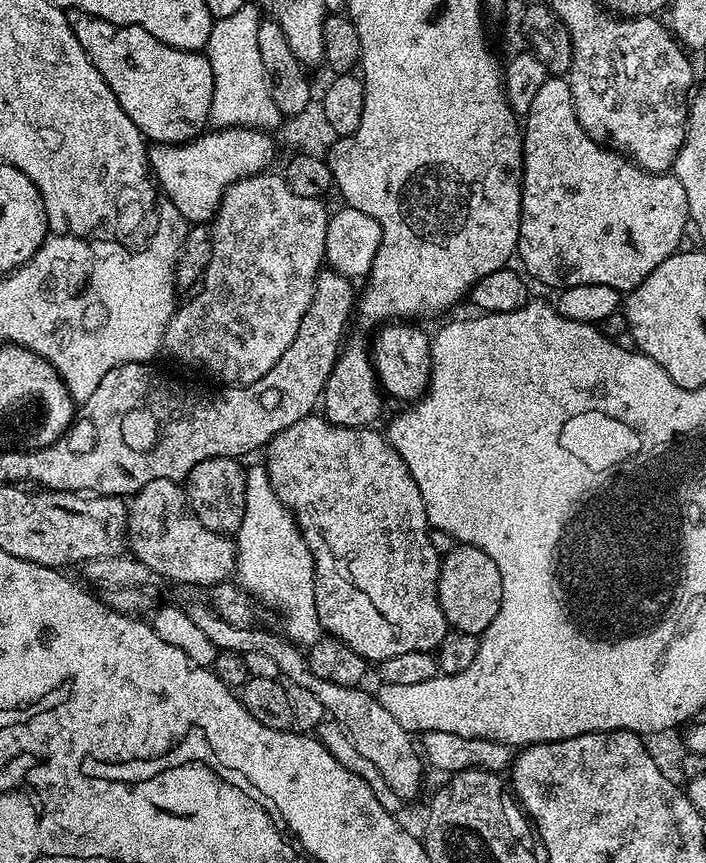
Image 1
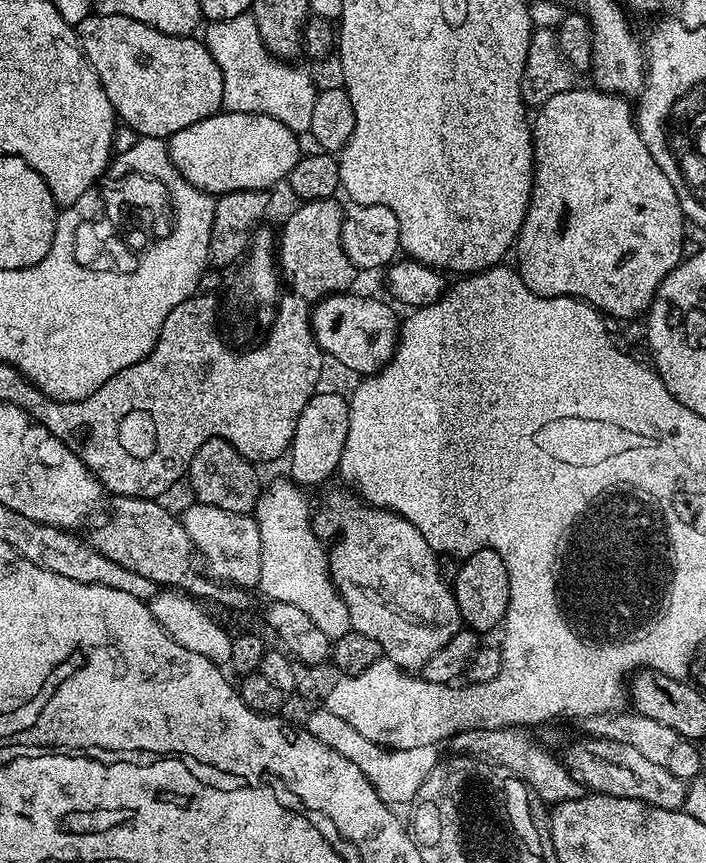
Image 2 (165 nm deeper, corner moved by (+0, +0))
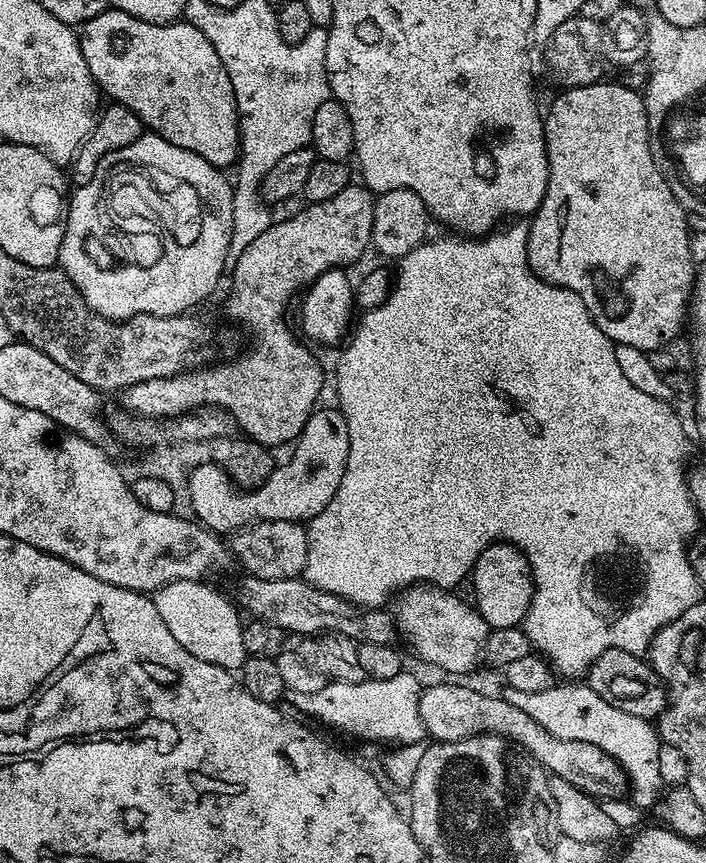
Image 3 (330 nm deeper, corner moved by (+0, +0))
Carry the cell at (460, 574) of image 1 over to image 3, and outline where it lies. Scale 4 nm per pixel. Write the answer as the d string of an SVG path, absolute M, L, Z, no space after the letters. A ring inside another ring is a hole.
M501 542L482 549L474 562L470 575L474 582L474 594L476 595L474 607L480 613L480 617L488 623L489 629L514 628L523 625L532 605L536 583L532 581L532 568L528 565L528 559L513 544Z

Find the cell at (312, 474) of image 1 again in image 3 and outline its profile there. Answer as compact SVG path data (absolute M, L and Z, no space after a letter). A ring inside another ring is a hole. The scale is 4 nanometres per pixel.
M413 584L403 589L395 600L396 631L408 639L409 646L426 663L444 672L453 672L456 678L463 677L460 676L463 672L474 671L476 663L481 663L484 643L490 631L488 623L480 617L473 605L462 602L455 591L433 588L431 584Z

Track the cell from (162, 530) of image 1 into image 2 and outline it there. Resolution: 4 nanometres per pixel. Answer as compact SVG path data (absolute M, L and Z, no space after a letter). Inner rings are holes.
M197 503L194 506L185 510L182 523L197 553L202 557L207 575L222 584L255 589L262 574L262 534L258 534L255 515L222 510L209 504Z

